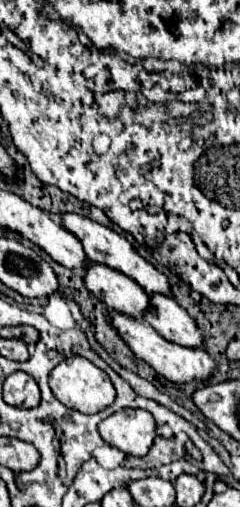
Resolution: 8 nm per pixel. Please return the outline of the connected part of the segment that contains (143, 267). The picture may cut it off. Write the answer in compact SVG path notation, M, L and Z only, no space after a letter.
M64 214L64 216L60 216L60 220L62 220L64 228L68 228L74 236L78 236L78 240L84 244L84 252L86 252L86 256L88 256L90 262L104 264L104 266L108 266L112 270L118 270L118 272L130 276L148 294L164 294L164 296L170 296L172 298L168 276L164 272L160 272L158 268L154 268L148 260L144 260L122 234L118 234L118 232L114 232L114 230L98 224L98 222L92 222L90 218L78 216L78 214Z

